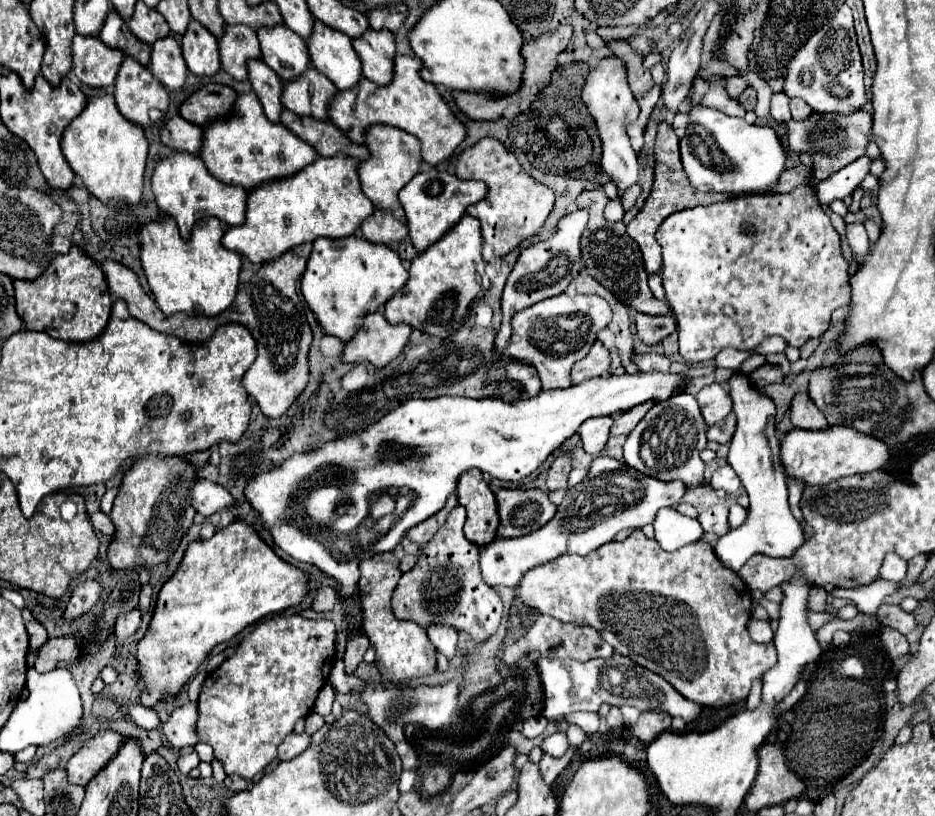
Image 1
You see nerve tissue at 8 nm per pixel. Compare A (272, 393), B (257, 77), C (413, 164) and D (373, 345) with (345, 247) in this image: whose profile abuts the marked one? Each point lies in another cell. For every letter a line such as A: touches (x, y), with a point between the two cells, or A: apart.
A: touches (304, 270)
B: apart
C: touches (377, 244)
D: touches (361, 324)

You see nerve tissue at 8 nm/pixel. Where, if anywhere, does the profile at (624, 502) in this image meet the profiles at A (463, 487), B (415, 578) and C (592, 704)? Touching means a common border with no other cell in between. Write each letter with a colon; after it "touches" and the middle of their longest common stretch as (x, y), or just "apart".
A: touches (489, 543)
B: touches (481, 571)
C: apart

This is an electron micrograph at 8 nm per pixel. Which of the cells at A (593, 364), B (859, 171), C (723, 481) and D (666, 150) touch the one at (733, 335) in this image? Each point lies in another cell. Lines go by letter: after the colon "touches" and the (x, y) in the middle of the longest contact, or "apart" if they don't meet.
A: apart
B: touches (816, 199)
C: apart
D: touches (679, 211)

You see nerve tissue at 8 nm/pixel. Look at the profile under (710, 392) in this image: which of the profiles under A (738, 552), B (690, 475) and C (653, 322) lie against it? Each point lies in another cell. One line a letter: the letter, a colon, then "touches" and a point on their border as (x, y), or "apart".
A: touches (729, 396)
B: touches (700, 411)
C: apart

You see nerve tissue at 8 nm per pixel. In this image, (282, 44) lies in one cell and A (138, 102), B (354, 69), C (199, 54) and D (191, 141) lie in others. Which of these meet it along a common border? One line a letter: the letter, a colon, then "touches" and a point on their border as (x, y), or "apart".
A: apart
B: touches (309, 54)
C: apart
D: apart

